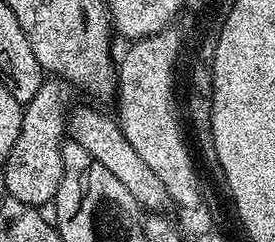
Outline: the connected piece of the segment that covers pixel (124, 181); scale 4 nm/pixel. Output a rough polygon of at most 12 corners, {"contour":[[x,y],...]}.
{"contour":[[82,107],[68,135],[84,145],[143,212],[172,200],[128,145],[117,118]]}

